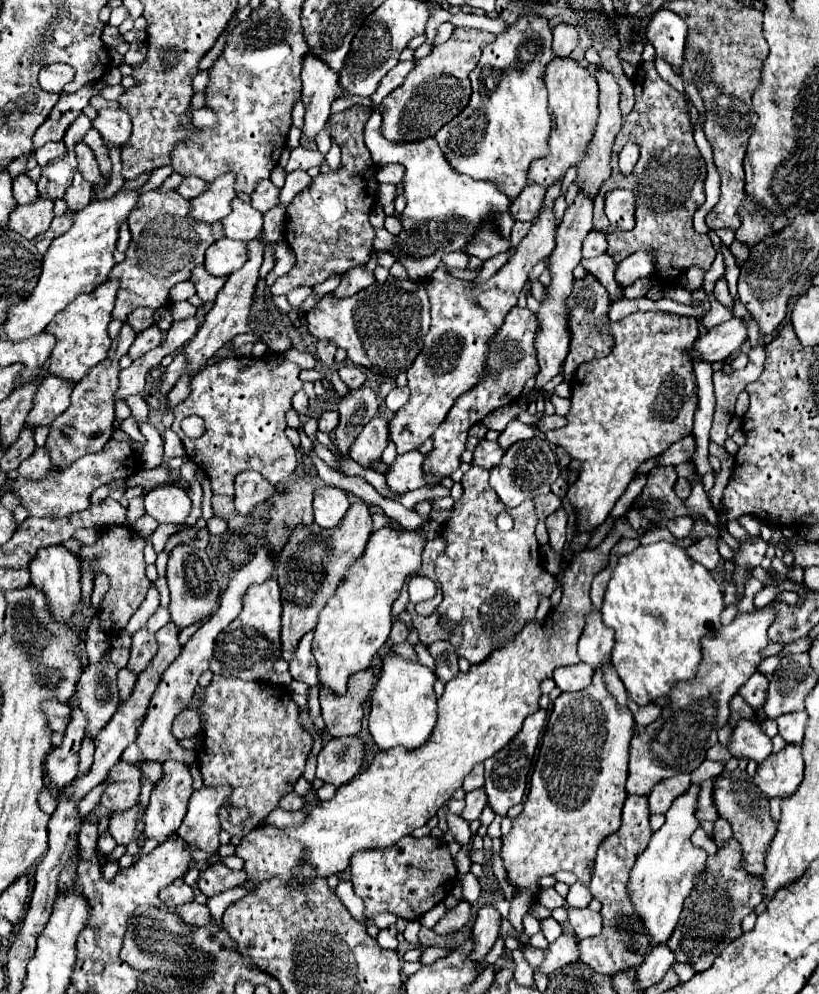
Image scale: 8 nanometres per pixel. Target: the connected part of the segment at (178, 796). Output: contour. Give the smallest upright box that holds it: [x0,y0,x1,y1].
[144,761,192,841]

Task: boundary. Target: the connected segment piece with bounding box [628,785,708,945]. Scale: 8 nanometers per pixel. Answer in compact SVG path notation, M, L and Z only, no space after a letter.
M692 785L686 795L680 795L672 803L670 811L666 813L666 823L652 835L648 849L638 857L634 869L630 871L628 895L634 913L640 917L652 945L666 943L666 939L672 935L682 911L682 903L692 891L694 877L700 875L706 867L708 853L690 843L690 835L698 829L698 819L694 815L696 795L698 785Z

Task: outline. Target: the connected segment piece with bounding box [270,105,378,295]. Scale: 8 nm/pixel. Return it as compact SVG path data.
M354 105L342 113L330 115L330 137L342 149L342 167L326 175L320 173L312 185L298 193L288 205L286 243L294 251L296 263L284 277L276 279L270 287L272 295L286 295L296 287L314 287L332 275L340 277L370 261L374 227L368 221L368 213L378 189L374 179L378 167L372 163L370 151L366 151L366 145L362 143L364 123L370 113L368 107Z

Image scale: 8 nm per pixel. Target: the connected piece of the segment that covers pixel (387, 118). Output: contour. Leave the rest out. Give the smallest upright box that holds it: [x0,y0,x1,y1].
[378,27,496,141]

